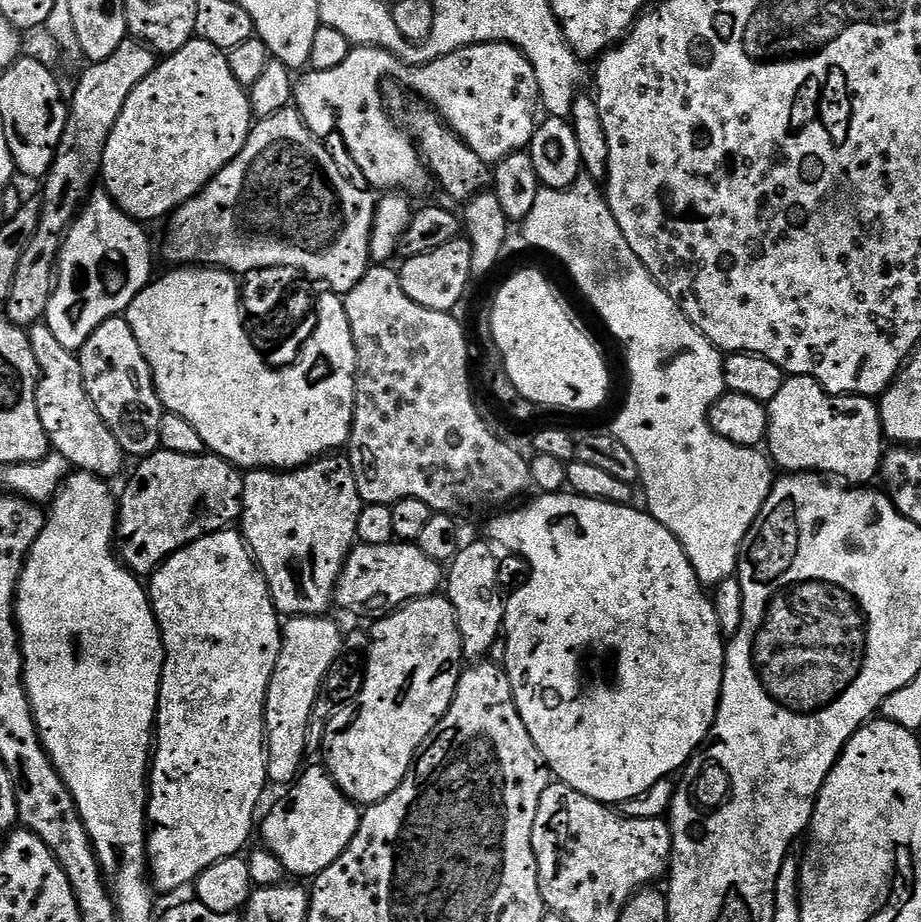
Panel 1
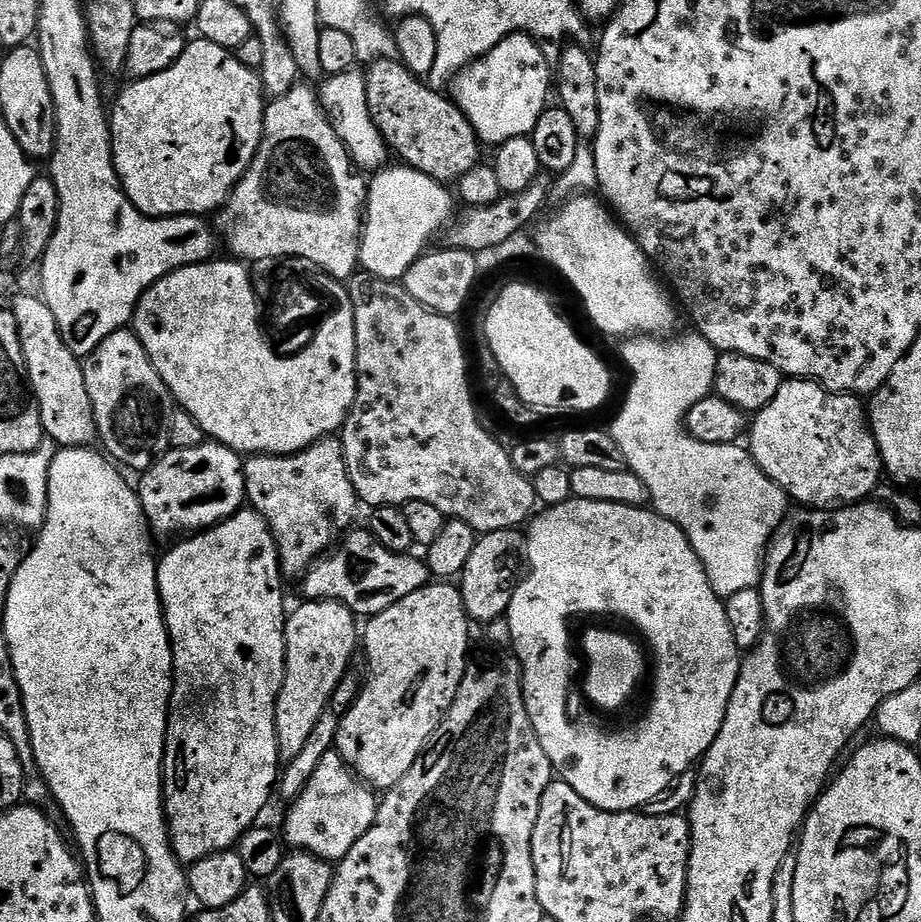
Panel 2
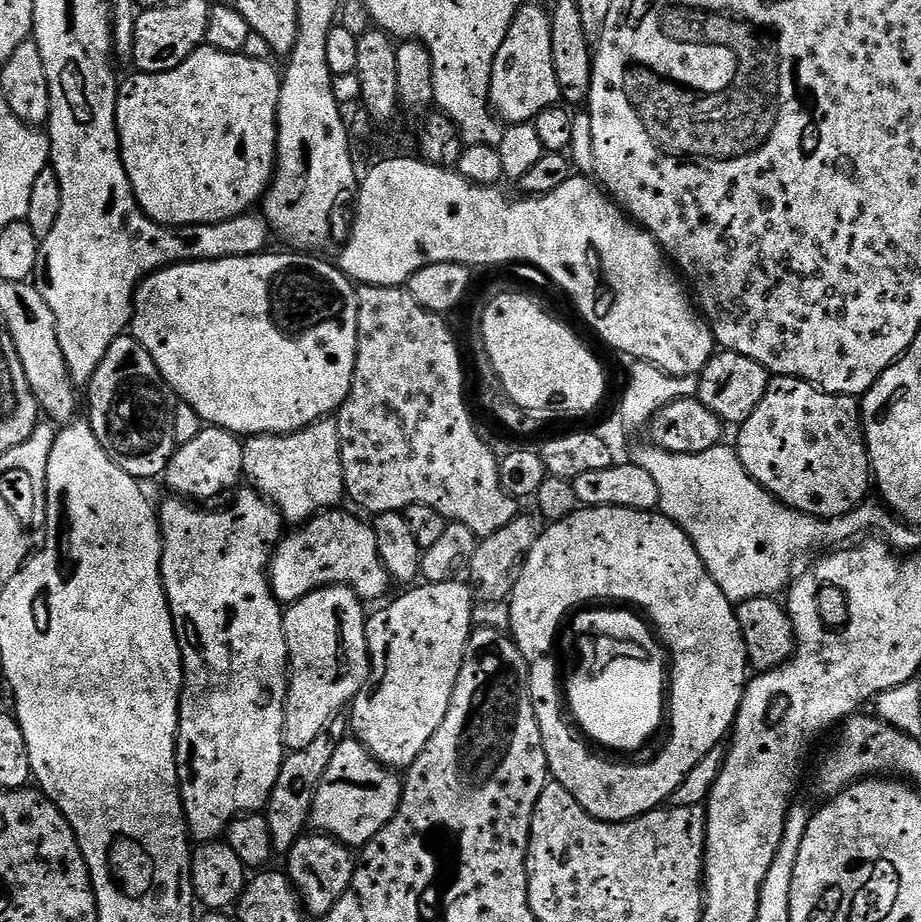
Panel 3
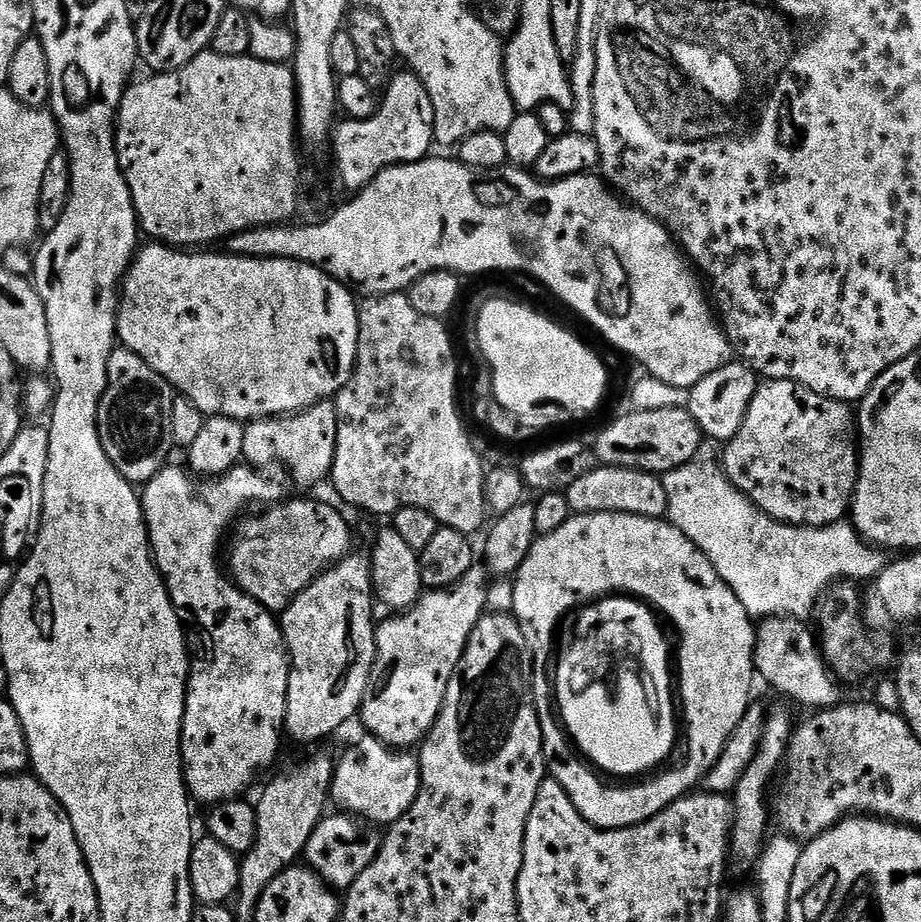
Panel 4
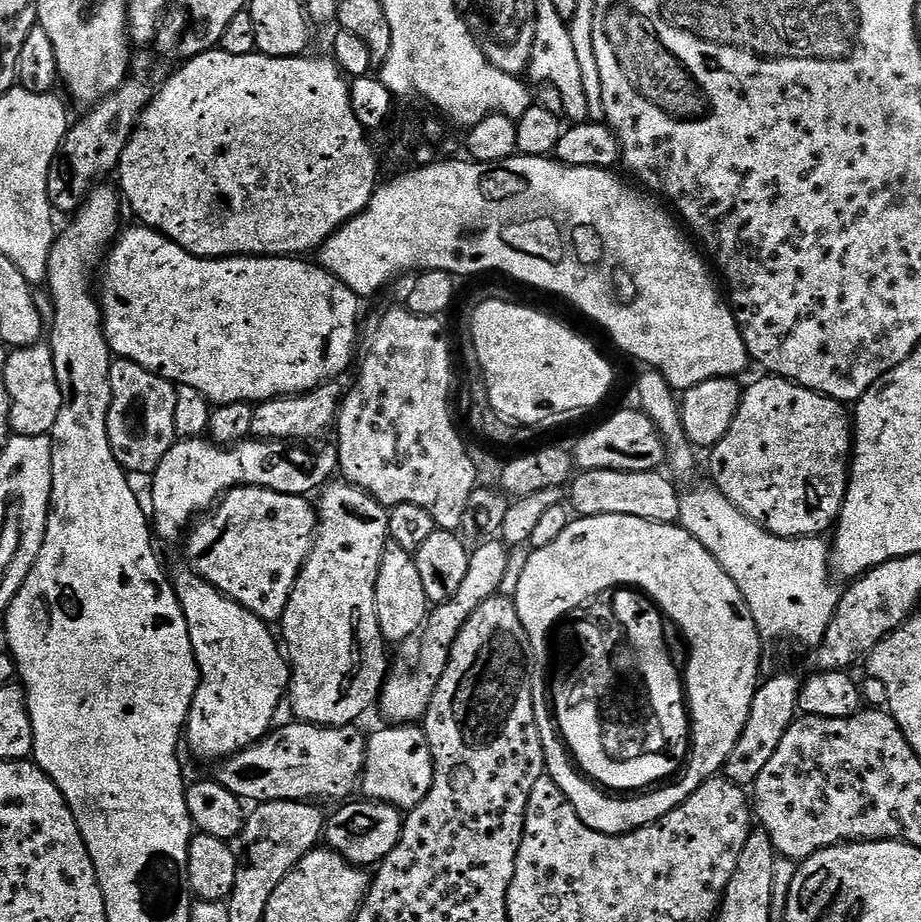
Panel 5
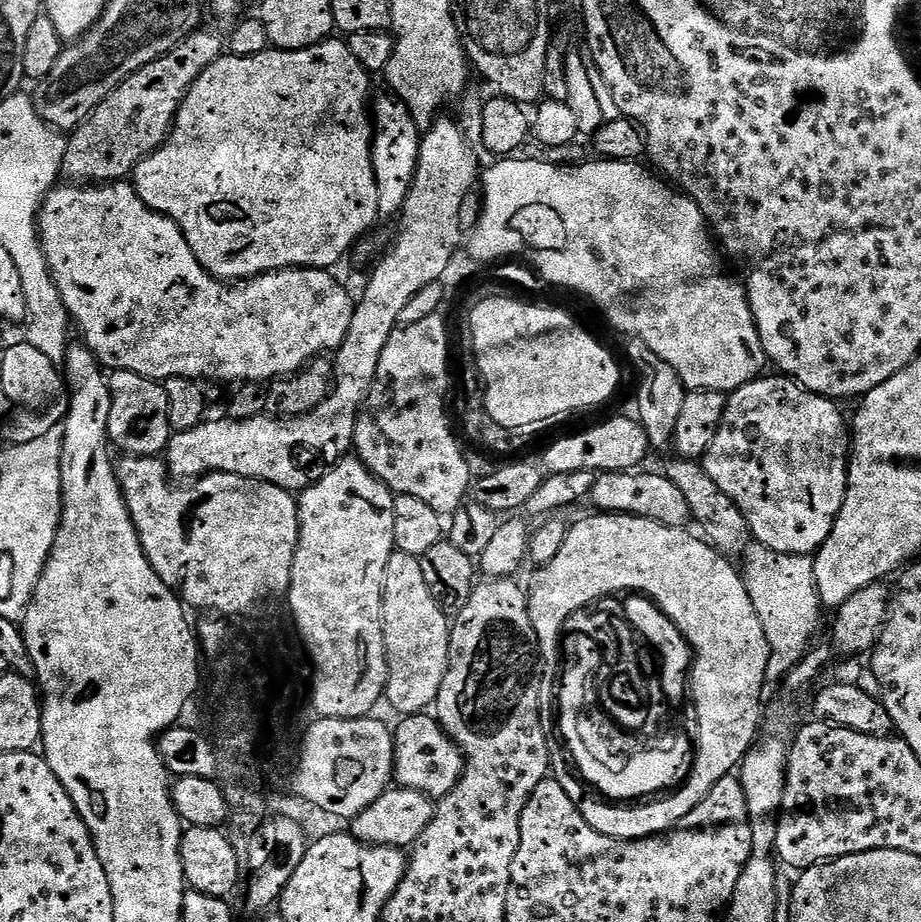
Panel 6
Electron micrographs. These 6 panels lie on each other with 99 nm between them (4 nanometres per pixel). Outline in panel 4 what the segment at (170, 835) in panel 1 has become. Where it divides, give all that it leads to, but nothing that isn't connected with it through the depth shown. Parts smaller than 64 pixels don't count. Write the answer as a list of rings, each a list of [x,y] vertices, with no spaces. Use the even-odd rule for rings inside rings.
[[[165,466],[161,472],[154,474],[154,478],[150,478],[148,484],[143,485],[144,521],[148,524],[148,543],[152,545],[152,558],[156,561],[156,568],[160,575],[164,577],[164,584],[168,587],[168,597],[172,599],[174,610],[178,614],[180,623],[184,626],[190,653],[188,693],[184,703],[184,721],[182,722],[182,734],[180,735],[180,757],[184,763],[184,785],[188,787],[189,797],[197,805],[215,806],[224,804],[228,800],[239,800],[245,795],[244,791],[252,784],[252,776],[258,775],[263,768],[268,768],[275,762],[276,755],[280,752],[280,735],[283,737],[286,732],[284,715],[286,714],[288,683],[290,682],[292,670],[288,659],[288,649],[284,642],[284,630],[281,621],[267,608],[263,608],[254,598],[250,598],[250,594],[246,594],[241,588],[236,587],[235,583],[226,575],[225,569],[224,572],[220,569],[219,560],[220,543],[224,540],[224,531],[235,522],[236,515],[243,508],[248,508],[251,504],[266,499],[267,496],[278,495],[280,484],[276,480],[271,480],[268,474],[251,466],[237,466],[229,472],[225,472],[219,478],[201,478],[189,471],[187,467],[184,467],[185,469],[172,467]]]

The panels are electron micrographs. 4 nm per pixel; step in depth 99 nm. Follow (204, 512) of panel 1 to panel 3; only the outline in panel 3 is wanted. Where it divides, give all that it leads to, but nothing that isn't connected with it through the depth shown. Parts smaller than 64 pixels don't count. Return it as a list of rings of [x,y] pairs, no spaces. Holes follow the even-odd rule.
[[[206,426],[200,430],[193,441],[177,447],[162,480],[163,483],[168,483],[168,488],[172,491],[169,493],[173,497],[191,498],[196,501],[208,500],[211,496],[218,495],[220,491],[231,493],[237,487],[235,484],[241,483],[243,474],[244,445],[241,439],[225,428]]]

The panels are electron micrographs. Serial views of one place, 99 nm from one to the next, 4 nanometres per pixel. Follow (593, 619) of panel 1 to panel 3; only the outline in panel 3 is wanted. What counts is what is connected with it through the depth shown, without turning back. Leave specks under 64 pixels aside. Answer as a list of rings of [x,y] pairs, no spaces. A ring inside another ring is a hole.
[[[580,506],[566,518],[549,523],[547,527],[533,542],[506,609],[512,623],[510,635],[528,664],[528,692],[537,712],[548,771],[551,779],[570,790],[572,797],[591,816],[610,821],[633,820],[671,801],[674,790],[682,786],[686,774],[690,774],[702,758],[721,747],[720,739],[731,733],[750,679],[746,642],[738,626],[733,601],[718,590],[718,582],[710,578],[702,558],[698,558],[698,550],[694,550],[690,538],[670,517],[656,510],[639,512],[633,508]],[[588,596],[628,596],[628,600],[640,600],[644,609],[654,617],[654,622],[660,624],[660,632],[668,636],[672,652],[676,652],[676,732],[672,732],[668,752],[664,752],[652,768],[612,768],[612,764],[604,764],[604,760],[588,756],[576,740],[566,739],[559,718],[551,715],[554,712],[556,676],[552,676],[552,660],[548,660],[548,640],[552,640],[552,628],[556,628],[560,612],[564,612],[568,604],[576,604],[576,600],[588,600]]]

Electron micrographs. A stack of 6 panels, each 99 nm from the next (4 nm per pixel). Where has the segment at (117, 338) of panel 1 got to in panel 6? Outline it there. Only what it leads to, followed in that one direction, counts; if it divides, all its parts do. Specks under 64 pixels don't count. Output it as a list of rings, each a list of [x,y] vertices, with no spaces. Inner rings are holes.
[[[113,371],[108,376],[108,389],[112,391],[108,423],[111,447],[121,448],[124,456],[160,456],[174,435],[163,383],[142,374]]]

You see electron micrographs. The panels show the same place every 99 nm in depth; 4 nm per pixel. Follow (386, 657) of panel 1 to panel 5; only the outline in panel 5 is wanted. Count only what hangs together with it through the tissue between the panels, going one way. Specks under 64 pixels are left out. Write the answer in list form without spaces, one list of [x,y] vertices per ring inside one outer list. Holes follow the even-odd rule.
[[[488,538],[480,549],[473,551],[468,558],[466,579],[458,588],[458,594],[450,598],[445,604],[435,605],[431,609],[430,619],[423,629],[420,640],[420,653],[416,656],[416,664],[391,665],[390,671],[384,681],[384,687],[380,689],[378,708],[381,708],[389,716],[393,725],[416,724],[423,721],[428,712],[430,702],[434,698],[434,690],[442,678],[442,674],[448,665],[450,650],[458,638],[464,623],[478,610],[482,602],[486,602],[491,596],[497,595],[508,576],[508,552],[509,545],[503,539]]]

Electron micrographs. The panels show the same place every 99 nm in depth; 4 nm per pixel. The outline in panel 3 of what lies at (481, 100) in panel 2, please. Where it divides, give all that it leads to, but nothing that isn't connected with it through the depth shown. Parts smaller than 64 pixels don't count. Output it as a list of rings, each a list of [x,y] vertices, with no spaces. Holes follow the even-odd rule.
[[[526,2],[518,10],[498,54],[492,60],[489,105],[505,125],[527,124],[540,112],[561,103],[558,78],[554,78],[554,54],[550,54],[549,9]]]

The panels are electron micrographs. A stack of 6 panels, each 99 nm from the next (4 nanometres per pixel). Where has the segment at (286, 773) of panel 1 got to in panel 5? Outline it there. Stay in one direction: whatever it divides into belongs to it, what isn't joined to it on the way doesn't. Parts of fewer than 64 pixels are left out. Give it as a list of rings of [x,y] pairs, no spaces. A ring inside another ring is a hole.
[[[332,482],[319,493],[320,504],[318,500],[318,527],[316,529],[315,540],[312,545],[312,553],[306,558],[306,562],[300,571],[300,577],[296,579],[294,590],[290,594],[290,602],[284,611],[282,627],[284,627],[284,640],[286,645],[286,655],[290,661],[292,670],[292,682],[290,685],[290,704],[296,711],[295,719],[305,724],[322,724],[326,728],[341,728],[343,724],[356,724],[359,716],[367,710],[368,707],[375,705],[380,699],[380,689],[384,687],[384,681],[390,671],[390,659],[384,653],[386,641],[380,627],[378,626],[378,614],[374,606],[374,590],[378,582],[378,570],[382,562],[384,545],[389,543],[388,534],[388,513],[389,509],[383,504],[379,504],[370,494],[366,494],[361,488],[356,488],[347,482]]]

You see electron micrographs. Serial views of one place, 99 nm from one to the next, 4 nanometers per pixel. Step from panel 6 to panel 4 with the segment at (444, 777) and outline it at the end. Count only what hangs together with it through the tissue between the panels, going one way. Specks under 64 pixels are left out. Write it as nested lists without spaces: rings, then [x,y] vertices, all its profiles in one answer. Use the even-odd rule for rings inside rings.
[[[367,734],[361,735],[361,740],[344,756],[344,761],[336,764],[336,772],[332,776],[331,803],[337,804],[339,811],[351,814],[365,822],[376,826],[390,826],[402,814],[410,810],[414,798],[420,793],[420,762],[411,751],[389,748],[381,740]]]

